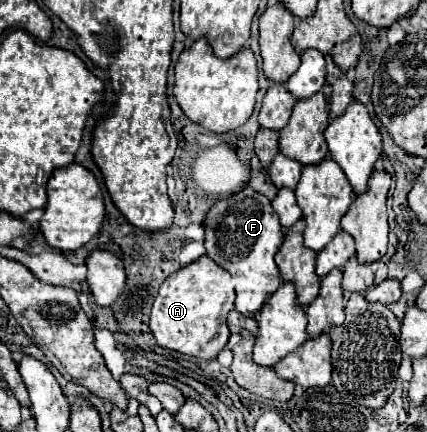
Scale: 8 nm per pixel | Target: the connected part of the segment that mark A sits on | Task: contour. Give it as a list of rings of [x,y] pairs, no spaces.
[[[203,255],[163,283],[153,303],[149,329],[157,345],[163,349],[199,359],[215,359],[229,341],[227,315],[233,309],[233,299],[235,291],[231,285],[231,275],[221,271],[221,267],[215,267],[215,263]]]

